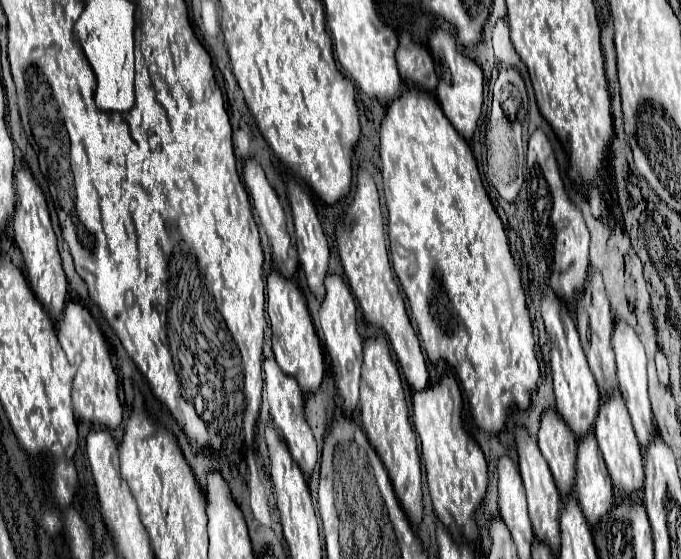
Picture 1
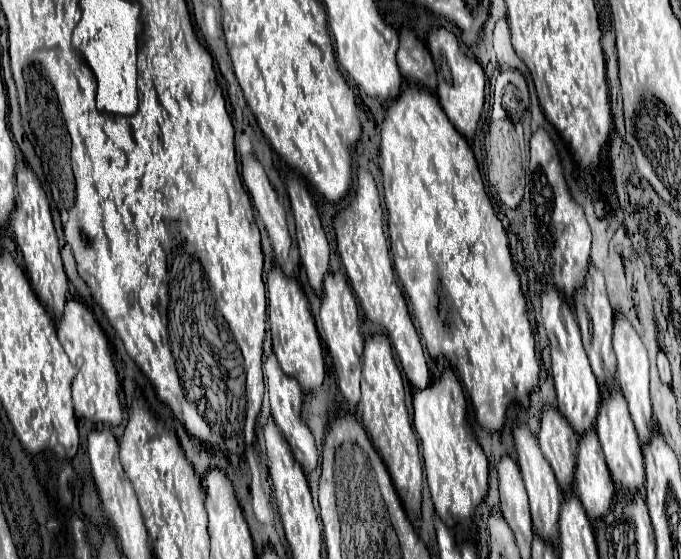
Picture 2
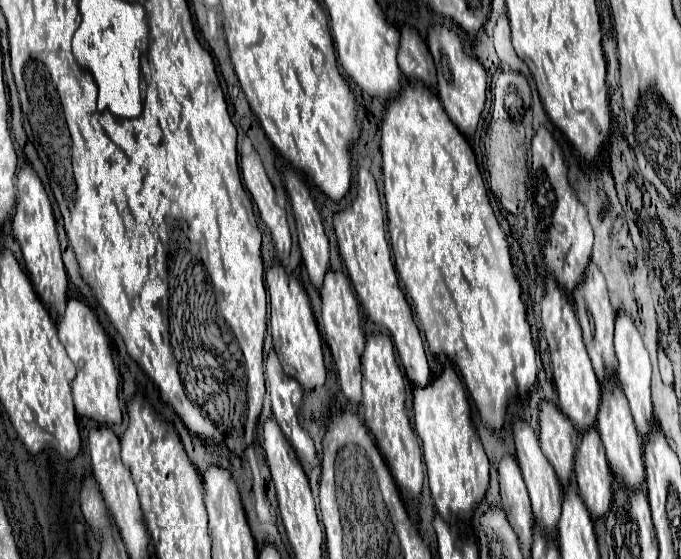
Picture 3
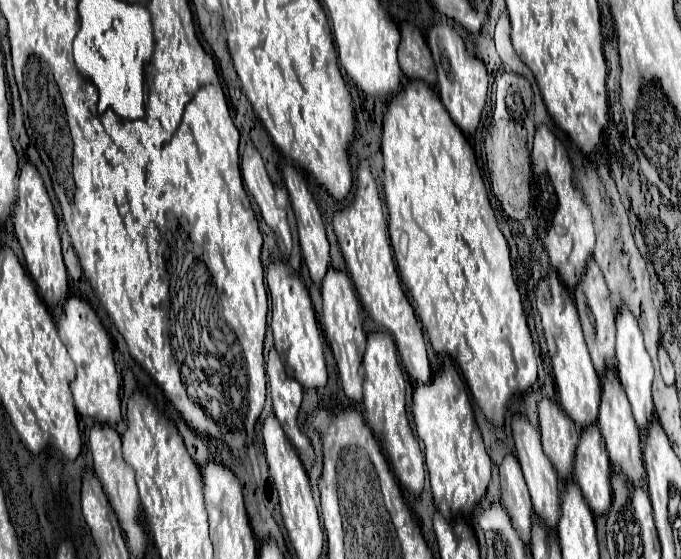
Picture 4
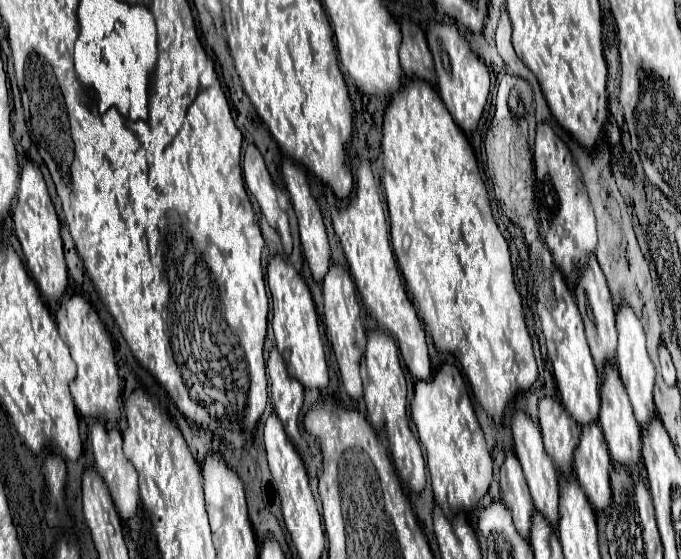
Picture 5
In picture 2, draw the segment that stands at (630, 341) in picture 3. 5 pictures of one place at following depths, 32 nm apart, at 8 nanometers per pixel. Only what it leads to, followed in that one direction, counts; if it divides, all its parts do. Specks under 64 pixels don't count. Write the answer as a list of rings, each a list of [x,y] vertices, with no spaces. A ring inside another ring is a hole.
[[[618,316],[616,322],[614,322],[612,344],[614,344],[614,352],[616,352],[616,360],[618,360],[618,384],[620,384],[620,390],[622,390],[624,398],[626,398],[626,402],[628,402],[628,408],[630,408],[630,414],[632,414],[632,420],[634,420],[640,442],[648,444],[650,436],[654,434],[654,420],[652,420],[652,406],[650,406],[650,394],[648,394],[648,366],[650,364],[648,364],[646,348],[642,344],[638,332],[622,316]]]

